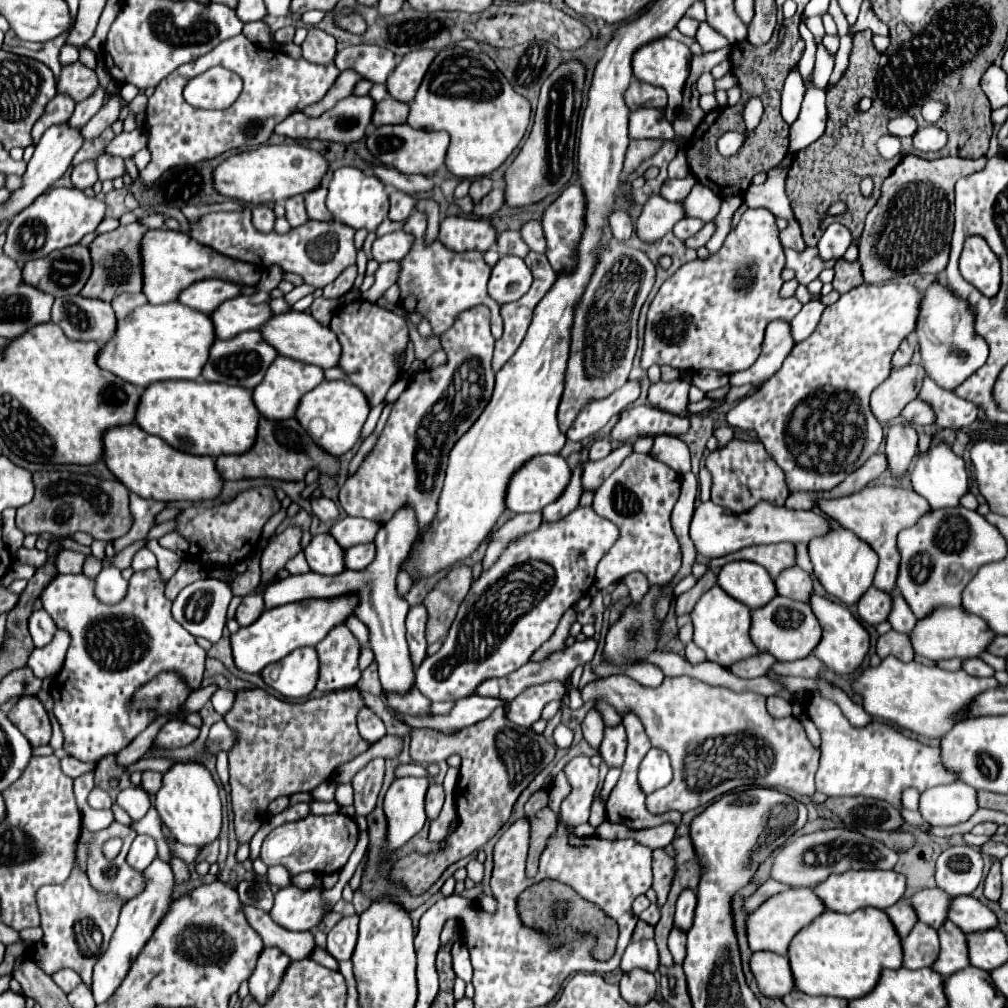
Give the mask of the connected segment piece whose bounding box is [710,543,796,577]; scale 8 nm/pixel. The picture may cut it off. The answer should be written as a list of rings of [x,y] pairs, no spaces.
[[[774,543],[774,545],[752,545],[744,547],[740,551],[734,551],[726,557],[712,559],[712,567],[724,567],[732,561],[754,561],[770,571],[772,577],[778,577],[784,569],[790,569],[790,565],[796,563],[796,549],[790,543]]]

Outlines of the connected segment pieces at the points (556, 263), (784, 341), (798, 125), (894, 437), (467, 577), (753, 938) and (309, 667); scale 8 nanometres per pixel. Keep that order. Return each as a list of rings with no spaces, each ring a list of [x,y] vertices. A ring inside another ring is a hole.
[[[568,185],[542,213],[546,257],[554,271],[574,267],[574,249],[584,229],[584,195],[580,185]]]
[[[772,321],[766,327],[766,337],[762,343],[760,357],[746,371],[730,375],[730,385],[752,385],[752,387],[764,385],[770,379],[770,375],[776,375],[780,371],[792,347],[794,341],[790,337],[790,325],[786,321]]]
[[[806,85],[804,101],[800,107],[798,119],[790,125],[790,145],[788,155],[796,155],[800,149],[814,143],[826,129],[826,95],[816,85]]]
[[[892,425],[886,433],[886,459],[888,459],[888,471],[894,479],[902,479],[908,471],[908,465],[912,457],[918,451],[918,433],[912,425]]]
[[[456,567],[428,593],[426,609],[428,609],[428,625],[426,625],[426,641],[428,645],[446,637],[454,615],[462,599],[466,597],[472,585],[472,571],[470,567]]]
[[[790,889],[784,893],[774,895],[766,903],[762,903],[750,917],[748,917],[748,943],[752,951],[772,951],[778,955],[786,955],[790,949],[790,943],[802,927],[808,927],[810,921],[814,921],[818,915],[822,915],[826,909],[822,907],[822,899],[818,901],[818,895],[814,895],[812,889]]]
[[[302,647],[298,651],[292,651],[286,659],[264,667],[262,677],[272,689],[282,693],[284,697],[306,697],[314,691],[318,681],[318,653],[314,651],[314,647]],[[274,667],[280,669],[276,681],[270,679]]]

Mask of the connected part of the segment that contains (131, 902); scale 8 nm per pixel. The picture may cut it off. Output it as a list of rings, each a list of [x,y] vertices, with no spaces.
[[[156,857],[144,871],[144,887],[142,893],[138,893],[136,897],[128,899],[120,911],[120,919],[118,919],[118,927],[110,939],[110,945],[106,949],[106,953],[98,959],[96,967],[94,967],[94,979],[92,979],[92,995],[96,999],[96,1003],[104,1003],[122,983],[122,979],[126,977],[126,973],[130,971],[134,959],[138,957],[138,951],[142,951],[142,947],[148,943],[150,935],[154,933],[154,927],[158,927],[158,921],[162,921],[166,917],[166,911],[170,909],[172,901],[174,901],[174,873],[170,869],[170,863],[162,861],[160,857]]]

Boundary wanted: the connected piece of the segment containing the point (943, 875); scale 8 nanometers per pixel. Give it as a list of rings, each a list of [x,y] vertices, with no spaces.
[[[948,847],[936,861],[936,885],[952,897],[970,895],[984,875],[984,859],[978,847]]]

